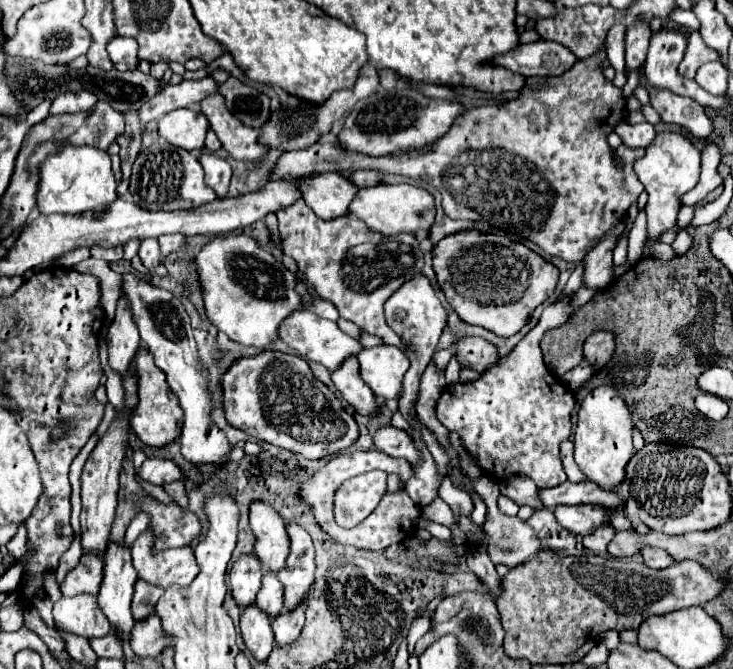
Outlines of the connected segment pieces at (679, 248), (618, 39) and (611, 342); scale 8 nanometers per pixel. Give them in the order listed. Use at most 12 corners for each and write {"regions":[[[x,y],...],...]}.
{"regions":[[[681,230],[671,246],[677,254],[685,254],[691,236]],[[623,24],[611,26],[607,34],[607,58],[615,68],[613,84],[623,88]],[[595,332],[583,344],[583,356],[595,370],[609,362],[615,338]]]}

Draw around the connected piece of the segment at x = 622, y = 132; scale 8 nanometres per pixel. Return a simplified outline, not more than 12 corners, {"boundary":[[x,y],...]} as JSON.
{"boundary":[[621,122],[615,132],[631,148],[647,148],[657,136],[649,122]]}

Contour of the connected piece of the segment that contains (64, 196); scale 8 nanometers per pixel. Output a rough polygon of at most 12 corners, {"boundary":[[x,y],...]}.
{"boundary":[[65,146],[41,164],[41,214],[103,216],[111,158]]}

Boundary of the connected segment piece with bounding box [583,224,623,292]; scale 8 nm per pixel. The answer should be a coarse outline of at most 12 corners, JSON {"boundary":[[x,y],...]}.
{"boundary":[[623,224],[583,260],[583,286],[601,292],[613,282],[613,248]]}

